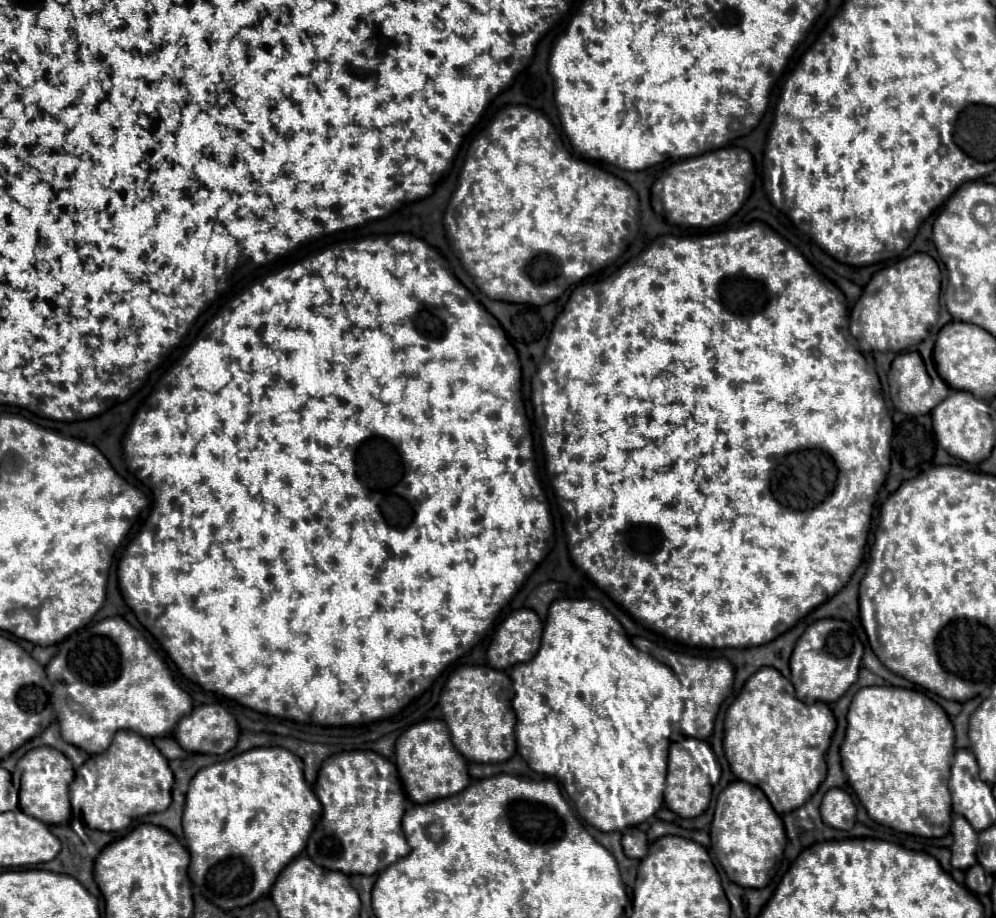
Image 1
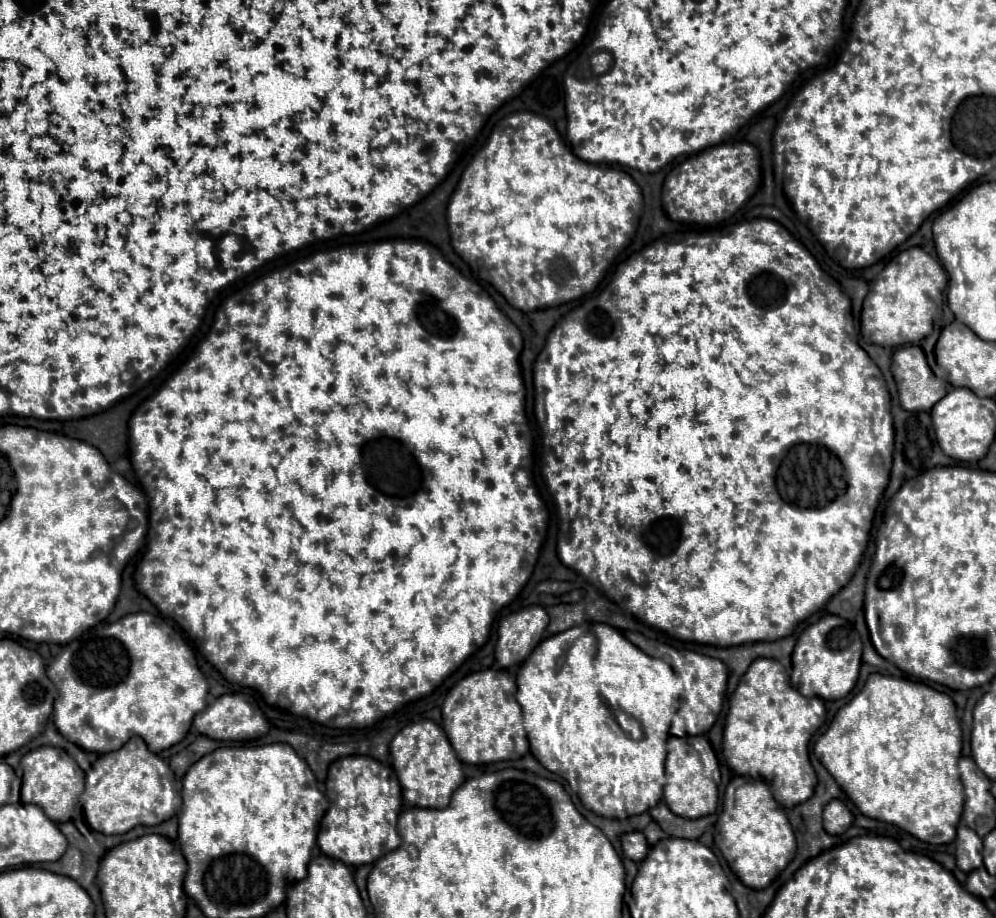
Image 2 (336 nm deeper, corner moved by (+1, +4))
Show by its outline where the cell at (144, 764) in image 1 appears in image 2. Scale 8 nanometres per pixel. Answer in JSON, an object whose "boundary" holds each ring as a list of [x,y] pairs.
{"boundary":[[[139,736],[93,762],[79,802],[87,824],[103,834],[125,834],[135,826],[157,826],[181,810],[181,798],[173,790],[173,772],[167,761],[149,752]]]}

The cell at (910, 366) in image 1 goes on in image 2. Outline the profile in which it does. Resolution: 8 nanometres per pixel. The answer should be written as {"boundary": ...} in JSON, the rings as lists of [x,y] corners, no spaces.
{"boundary":[[[915,344],[903,346],[893,354],[891,372],[897,382],[901,406],[909,412],[929,412],[947,394],[947,384],[931,372],[923,350]]]}

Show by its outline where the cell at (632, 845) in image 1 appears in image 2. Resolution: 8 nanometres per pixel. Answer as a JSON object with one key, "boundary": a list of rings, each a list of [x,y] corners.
{"boundary":[[[643,832],[623,834],[623,836],[621,836],[621,844],[623,844],[623,854],[625,854],[629,860],[641,862],[641,860],[647,856],[649,844],[647,844]]]}

